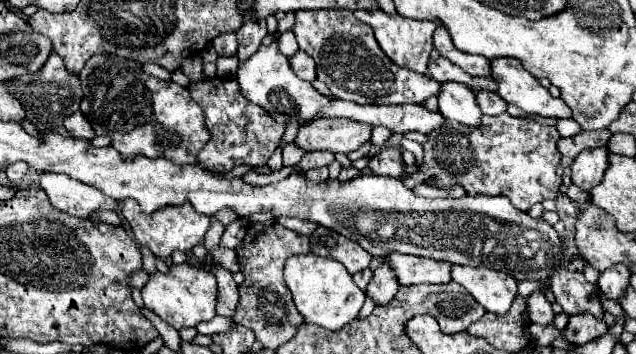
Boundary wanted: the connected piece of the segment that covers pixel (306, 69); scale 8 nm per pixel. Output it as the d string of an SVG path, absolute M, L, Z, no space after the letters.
M299 50L297 54L293 54L289 58L289 64L291 64L291 70L301 78L301 80L307 80L307 82L313 82L315 80L315 62L311 60L311 56L307 56L303 50Z

